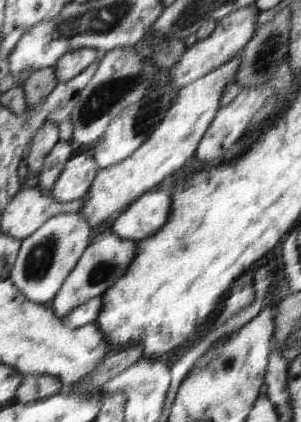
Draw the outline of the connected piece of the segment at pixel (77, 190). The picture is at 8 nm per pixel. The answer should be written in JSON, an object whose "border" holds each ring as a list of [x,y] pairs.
{"border":[[[88,154],[73,155],[65,164],[53,186],[52,196],[55,201],[66,202],[83,198],[90,191],[91,184],[98,175],[93,156]]]}

